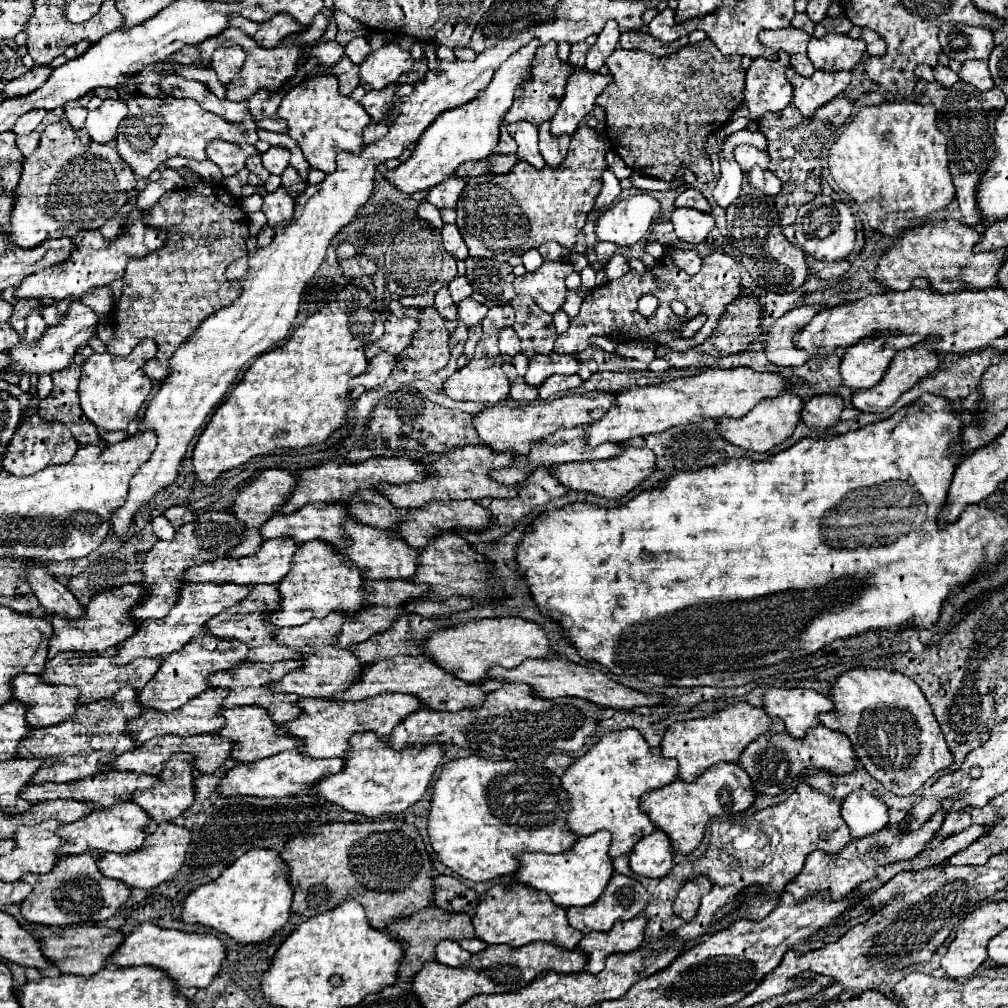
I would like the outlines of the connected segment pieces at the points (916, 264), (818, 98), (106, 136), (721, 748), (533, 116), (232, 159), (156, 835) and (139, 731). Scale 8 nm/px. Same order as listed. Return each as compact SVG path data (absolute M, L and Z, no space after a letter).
M931 220L907 232L879 258L875 280L889 290L909 290L915 278L927 278L935 292L957 292L963 288L995 288L997 272L1001 268L1003 250L975 254L973 246L979 234L957 220Z
M787 68L785 76L793 86L793 104L803 116L811 116L817 108L843 94L851 80L851 72L817 70L811 78L803 78L793 68Z
M103 100L103 104L87 114L87 122L85 128L89 132L89 136L99 142L99 144L107 144L117 136L117 126L119 122L127 116L127 104L125 100Z
M747 702L725 706L723 710L709 714L705 718L675 722L667 728L661 740L661 756L675 758L679 762L679 778L685 782L693 782L701 772L717 762L737 762L741 752L753 742L757 736L767 732L783 732L785 726L779 718L771 718L763 712L763 708L755 708Z
M549 42L543 48L537 50L535 54L535 62L531 64L531 78L527 82L523 82L517 90L515 90L515 100L513 106L507 110L507 116L503 116L505 122L517 122L517 120L527 120L535 126L539 126L545 120L551 120L553 114L559 108L559 102L563 98L563 88L567 84L567 76L571 76L571 72L575 70L575 66L571 66L571 62L563 62L557 56L557 44Z
M213 140L207 148L207 158L221 168L223 176L237 174L245 166L245 160L253 154L257 154L255 146L231 144L231 142L223 142L223 140Z
M161 822L155 832L147 834L143 848L137 848L135 852L129 852L129 854L103 854L97 860L97 864L99 864L101 874L105 874L107 878L121 880L131 888L149 890L149 888L159 886L161 882L175 878L177 870L185 862L185 852L187 852L189 842L191 842L191 832L187 828L177 826L173 822Z
M208 688L205 692L189 700L189 704L173 710L173 712L157 712L157 710L149 710L143 716L139 716L139 720L131 720L131 724L127 724L127 734L133 740L139 742L147 742L155 736L165 736L165 734L177 734L177 736L195 736L195 734L211 734L215 730L219 730L225 720L221 716L217 716L215 712L221 706L221 702L227 697L227 690L223 688Z

